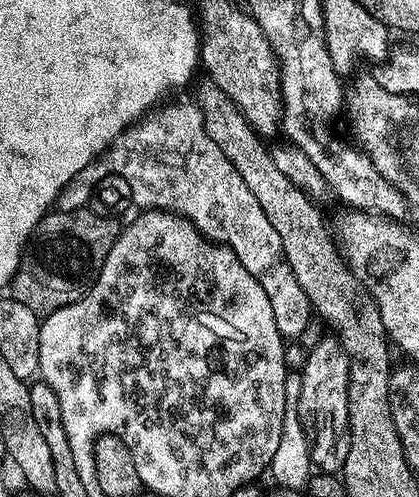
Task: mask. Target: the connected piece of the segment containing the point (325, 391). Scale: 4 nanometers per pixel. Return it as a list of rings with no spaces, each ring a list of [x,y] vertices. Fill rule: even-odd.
[[[328,335],[309,353],[309,362],[300,370],[302,386],[298,399],[299,423],[311,436],[309,440],[310,459],[320,472],[340,474],[347,463],[349,446],[349,356],[337,342],[336,336]]]

